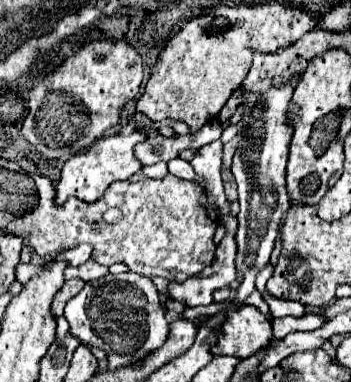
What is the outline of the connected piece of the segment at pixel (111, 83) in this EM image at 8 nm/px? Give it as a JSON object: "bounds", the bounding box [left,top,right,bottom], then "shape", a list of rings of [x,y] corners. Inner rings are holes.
{"bounds":[49,40,143,118],"shape":[[[95,40],[85,44],[79,52],[69,56],[55,72],[49,74],[51,88],[63,88],[61,92],[75,92],[77,102],[83,104],[83,118],[119,118],[121,108],[139,96],[143,80],[143,62],[135,48],[125,42]],[[69,88],[69,90],[67,90]]]}

